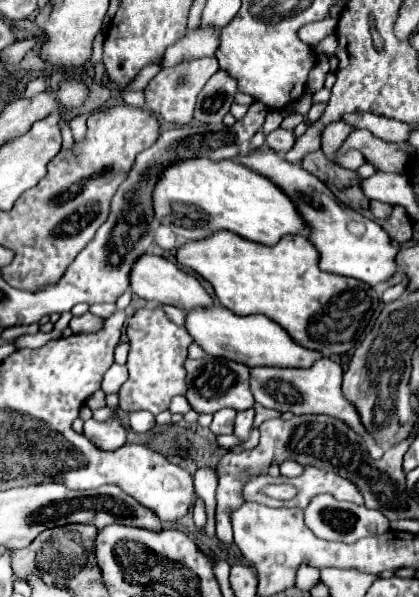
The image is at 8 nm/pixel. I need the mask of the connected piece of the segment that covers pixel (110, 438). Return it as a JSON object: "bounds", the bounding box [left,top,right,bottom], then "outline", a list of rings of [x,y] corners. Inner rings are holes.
{"bounds":[92,420,126,450],"outline":[[[110,420],[104,424],[98,424],[98,436],[92,438],[92,444],[100,450],[118,450],[126,442],[126,430],[118,420]]]}

